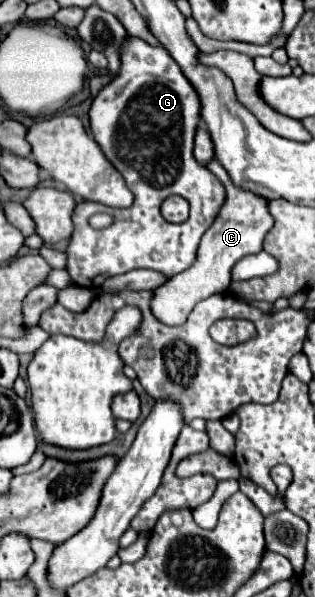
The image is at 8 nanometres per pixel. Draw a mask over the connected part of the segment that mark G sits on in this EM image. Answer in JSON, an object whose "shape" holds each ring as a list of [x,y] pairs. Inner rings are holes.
{"shape":[[[128,37],[124,43],[124,49],[120,53],[120,75],[108,83],[94,99],[90,109],[90,129],[104,151],[106,159],[124,175],[130,191],[134,193],[134,205],[132,207],[118,209],[104,206],[100,203],[84,201],[77,204],[72,216],[74,233],[70,239],[70,245],[66,249],[68,253],[68,273],[72,281],[80,287],[94,289],[102,285],[104,279],[110,279],[112,275],[122,275],[132,269],[144,267],[154,269],[164,275],[176,275],[190,267],[196,259],[198,243],[204,231],[212,225],[216,219],[220,205],[224,203],[224,185],[218,181],[216,175],[212,175],[206,167],[200,167],[192,155],[194,147],[194,135],[200,121],[200,99],[196,95],[196,89],[184,73],[180,71],[178,63],[168,55],[164,47],[150,47],[138,37]],[[168,195],[180,195],[190,203],[190,217],[180,223],[168,223],[160,215],[160,205]],[[96,213],[110,213],[114,217],[114,223],[106,229],[92,229],[89,219]]]}

